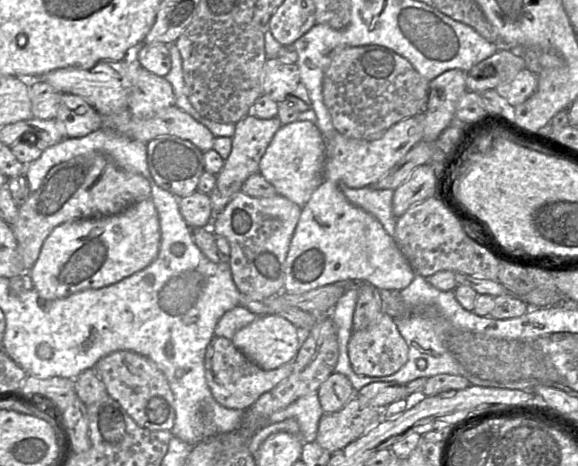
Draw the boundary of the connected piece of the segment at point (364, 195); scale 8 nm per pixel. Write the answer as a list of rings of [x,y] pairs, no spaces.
[[[346,185],[338,187],[350,203],[375,216],[387,234],[394,238],[397,222],[392,210],[394,190],[374,189],[371,186],[358,189]]]

